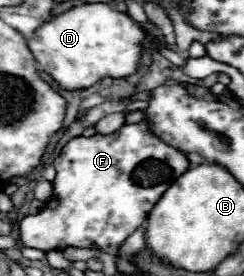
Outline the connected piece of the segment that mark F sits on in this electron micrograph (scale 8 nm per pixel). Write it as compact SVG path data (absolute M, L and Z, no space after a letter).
M145 121L137 125L123 125L111 135L77 137L63 147L61 155L55 157L53 165L57 169L57 177L53 181L51 199L47 201L43 211L39 211L37 215L27 215L19 225L23 245L41 251L51 251L65 247L91 247L95 243L99 249L111 255L117 253L117 247L125 237L129 237L137 227L141 227L153 205L169 189L169 183L173 183L189 169L187 157L181 151L161 143L147 129Z

